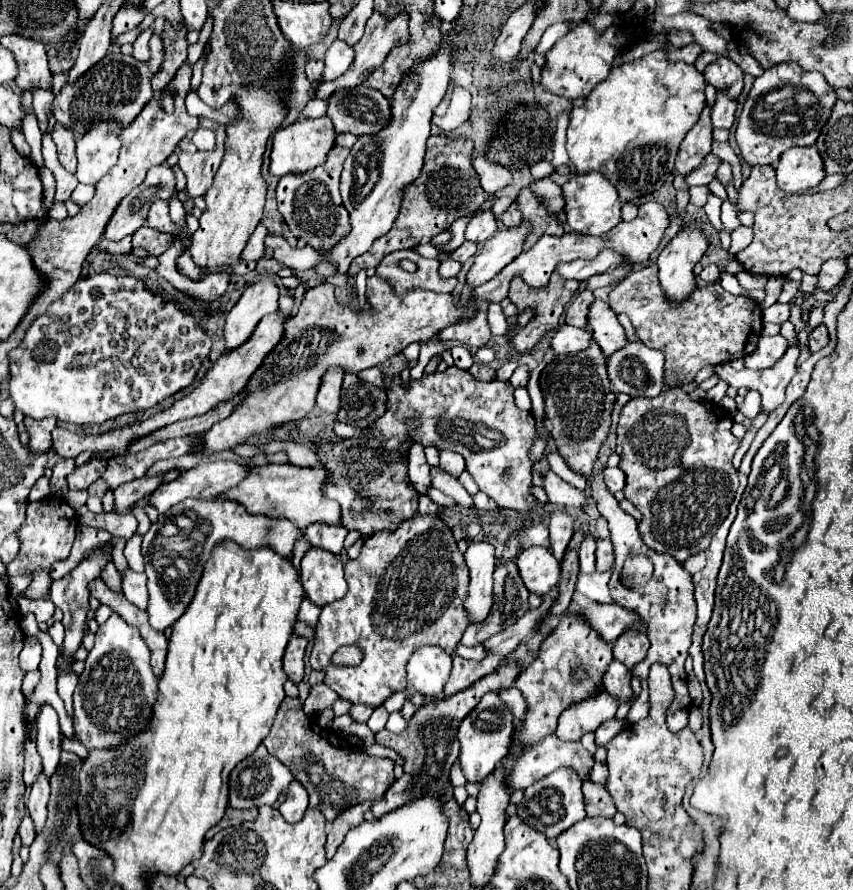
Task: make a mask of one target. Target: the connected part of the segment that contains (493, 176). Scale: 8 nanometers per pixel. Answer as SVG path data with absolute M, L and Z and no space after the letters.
M478 154L478 156L472 158L472 166L474 166L476 174L480 176L480 184L486 190L486 194L502 190L512 180L512 174L504 166L500 166L498 162L490 162L482 154Z

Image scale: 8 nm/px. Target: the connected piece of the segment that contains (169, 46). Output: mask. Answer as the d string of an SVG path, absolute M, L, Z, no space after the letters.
M164 20L164 30L162 30L162 42L164 42L164 62L160 66L160 70L154 74L152 78L152 90L164 90L164 86L174 78L174 74L178 72L178 68L184 64L186 60L186 48L188 48L188 40L186 40L186 22L182 22L182 28L174 28L170 24L170 20Z

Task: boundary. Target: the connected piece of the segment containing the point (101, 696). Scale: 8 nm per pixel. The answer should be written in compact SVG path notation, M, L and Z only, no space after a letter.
M112 612L112 616L98 626L96 644L86 658L84 672L80 674L80 682L74 690L74 728L78 740L90 750L110 750L134 740L140 732L144 732L144 728L148 728L148 722L152 722L152 710L158 694L158 678L152 672L146 642L140 638L134 626L126 624L120 614Z

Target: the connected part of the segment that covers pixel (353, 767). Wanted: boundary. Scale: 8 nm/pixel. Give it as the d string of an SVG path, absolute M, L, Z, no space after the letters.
M286 696L278 708L274 726L264 738L264 746L276 756L294 778L308 790L310 808L320 810L328 822L332 822L344 810L360 804L374 802L394 780L394 762L390 758L374 758L356 746L348 746L342 736L334 738L332 730L318 726L316 718L304 714L300 698Z

